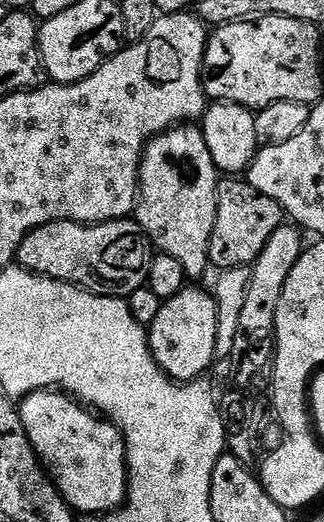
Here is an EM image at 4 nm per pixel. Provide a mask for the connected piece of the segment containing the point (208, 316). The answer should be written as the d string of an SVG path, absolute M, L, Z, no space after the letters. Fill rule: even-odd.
M187 286L171 300L161 301L159 313L148 326L150 352L159 368L175 382L189 382L205 377L207 375L205 372L216 364L217 302L209 291L206 293L204 289L198 287L202 286Z

